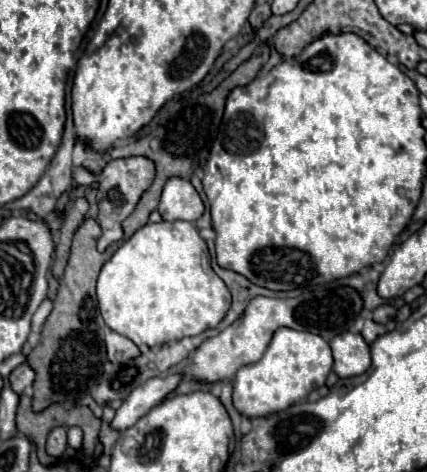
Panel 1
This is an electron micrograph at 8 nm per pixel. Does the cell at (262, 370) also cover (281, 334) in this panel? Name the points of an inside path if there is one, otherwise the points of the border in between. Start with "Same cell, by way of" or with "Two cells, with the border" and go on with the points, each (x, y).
Same cell, by way of (268, 360)

